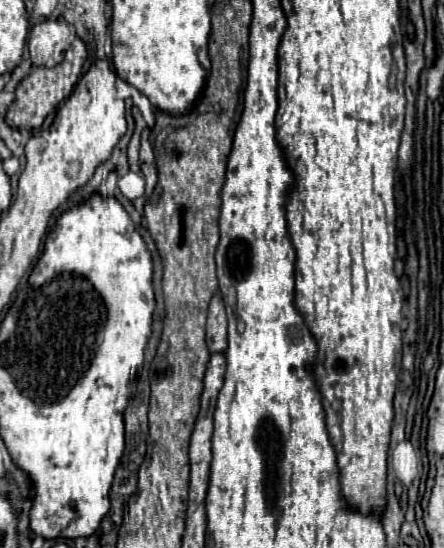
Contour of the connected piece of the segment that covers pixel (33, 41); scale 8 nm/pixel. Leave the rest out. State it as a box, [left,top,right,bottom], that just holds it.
[28,19,72,67]

